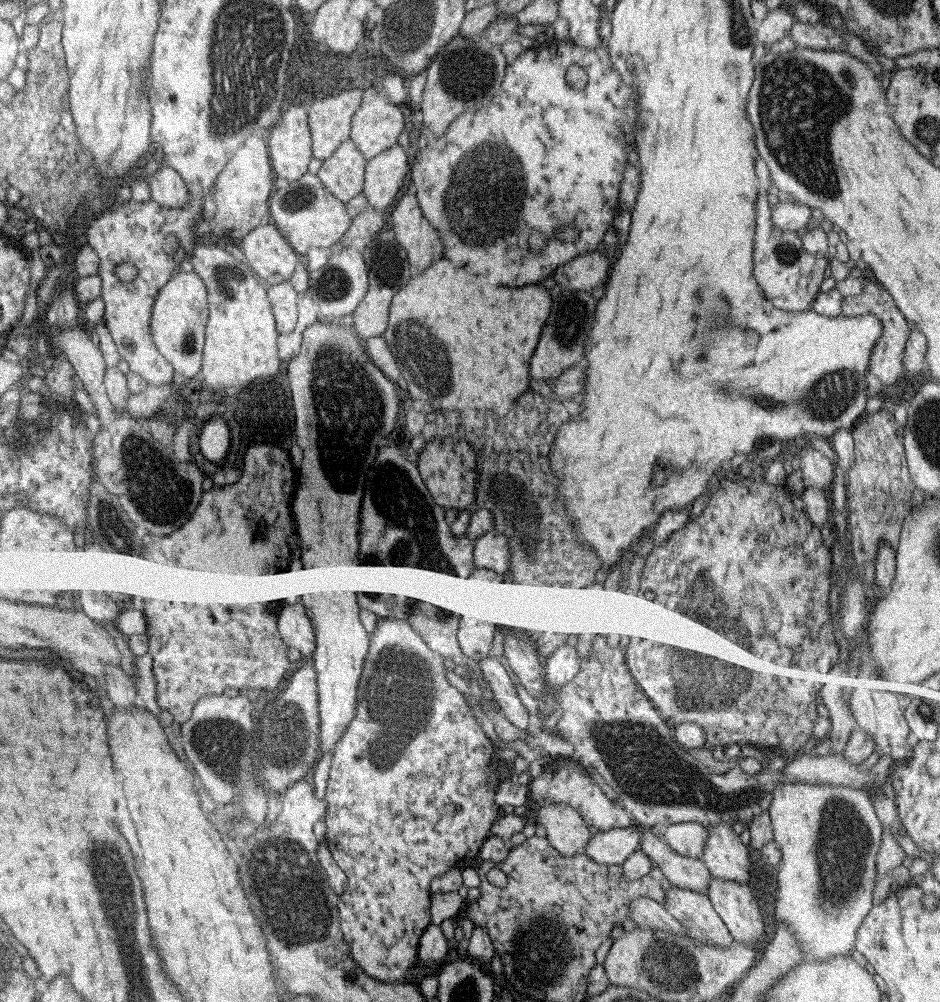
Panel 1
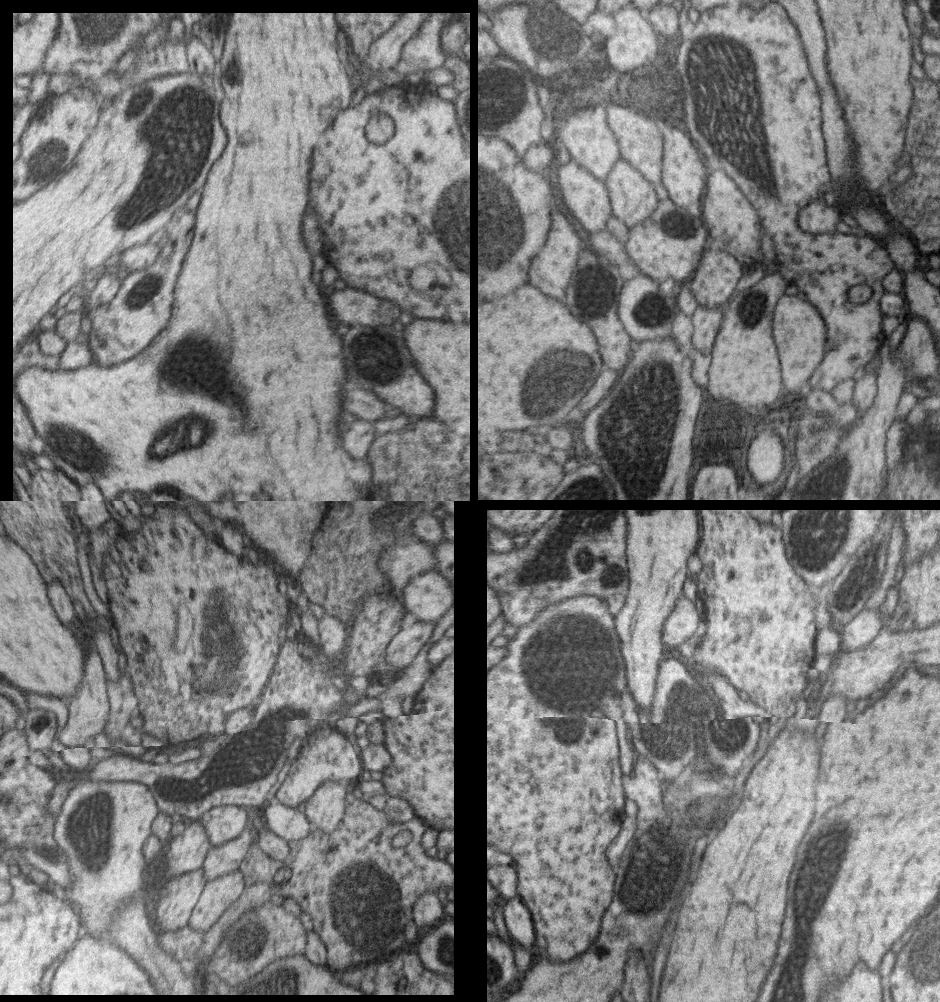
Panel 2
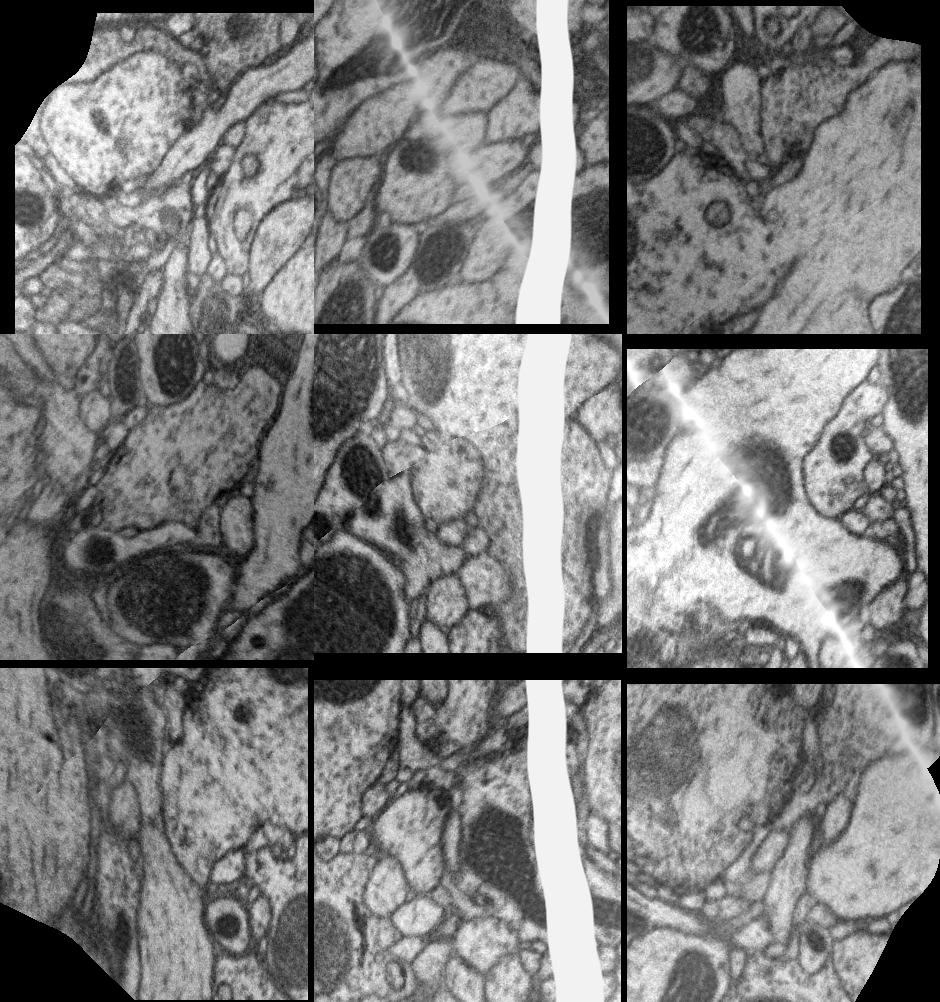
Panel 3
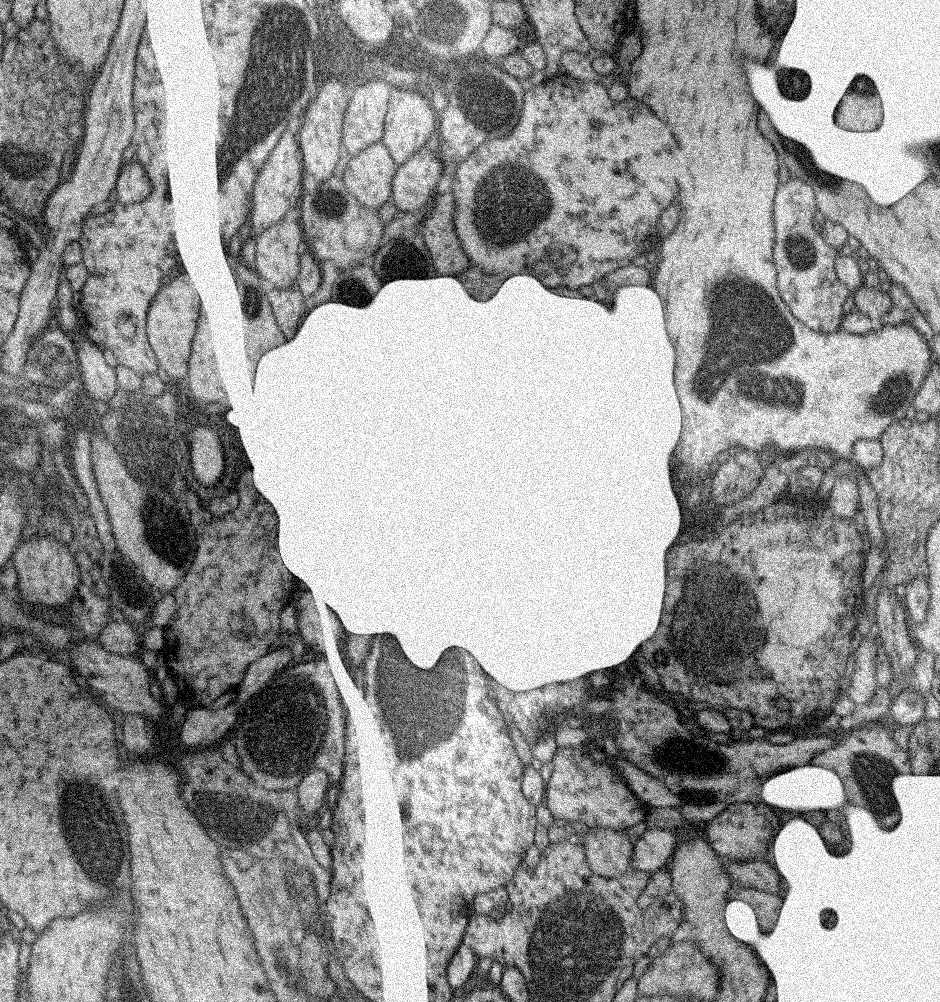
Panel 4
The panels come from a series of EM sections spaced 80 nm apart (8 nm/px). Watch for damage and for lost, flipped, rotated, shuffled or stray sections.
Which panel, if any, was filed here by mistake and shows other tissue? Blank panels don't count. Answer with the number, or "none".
none

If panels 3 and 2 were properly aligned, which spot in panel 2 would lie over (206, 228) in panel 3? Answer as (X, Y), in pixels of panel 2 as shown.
(870, 359)

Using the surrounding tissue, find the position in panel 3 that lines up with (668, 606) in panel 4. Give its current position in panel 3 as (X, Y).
(635, 717)

